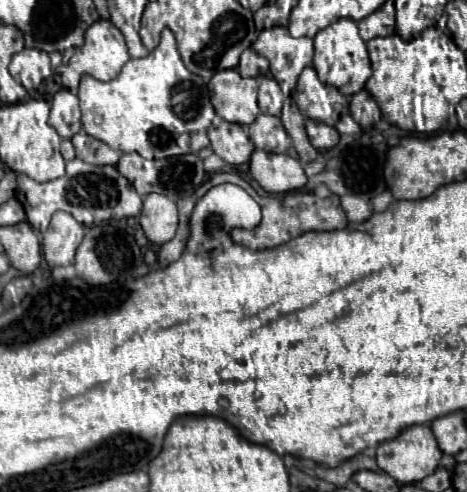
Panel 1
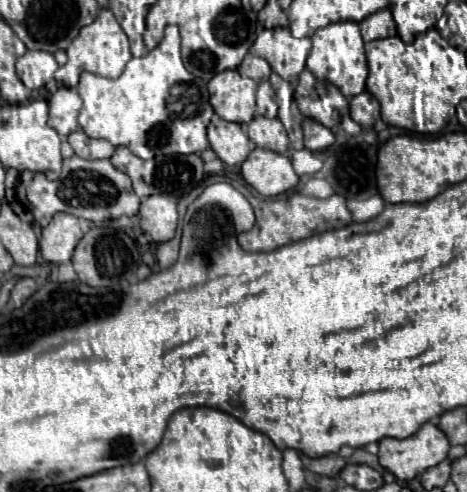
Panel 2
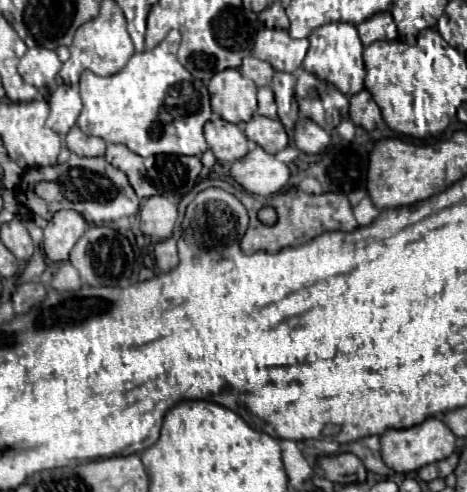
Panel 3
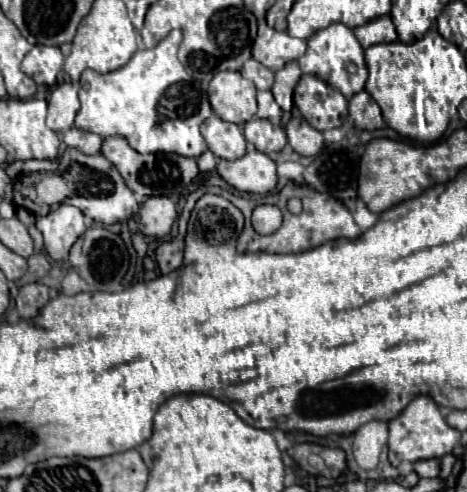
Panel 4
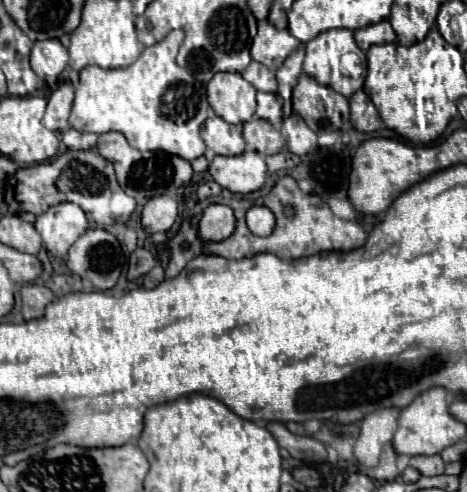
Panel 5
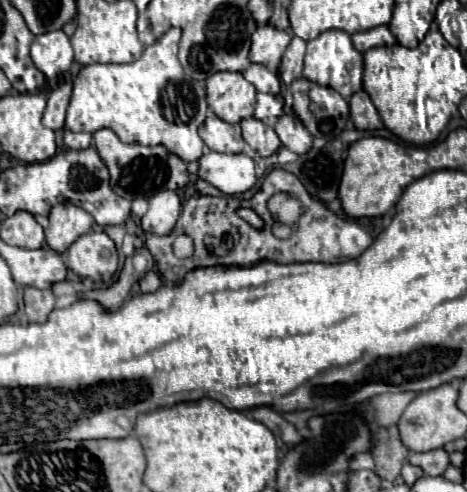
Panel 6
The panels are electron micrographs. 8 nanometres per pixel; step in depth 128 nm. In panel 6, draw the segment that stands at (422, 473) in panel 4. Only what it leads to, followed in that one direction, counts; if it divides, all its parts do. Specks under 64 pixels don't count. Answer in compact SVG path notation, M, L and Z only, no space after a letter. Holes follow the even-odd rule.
M444 448L428 450L428 452L412 452L408 460L412 464L420 466L426 476L440 476L446 470L446 466L450 464L448 452Z

